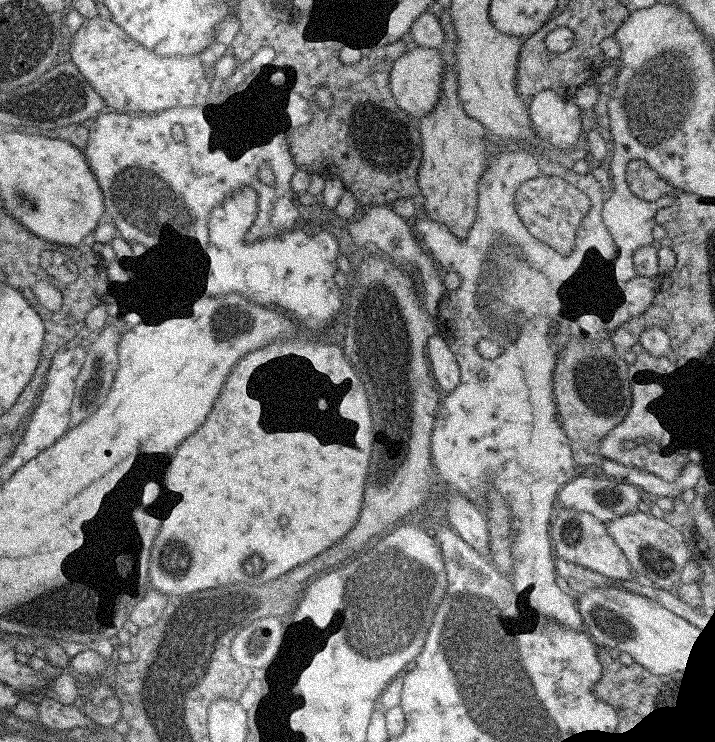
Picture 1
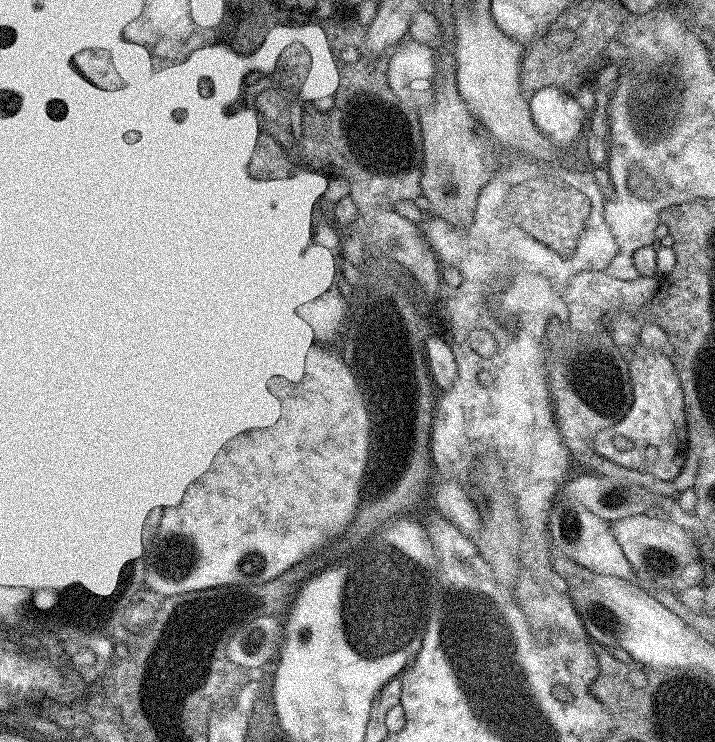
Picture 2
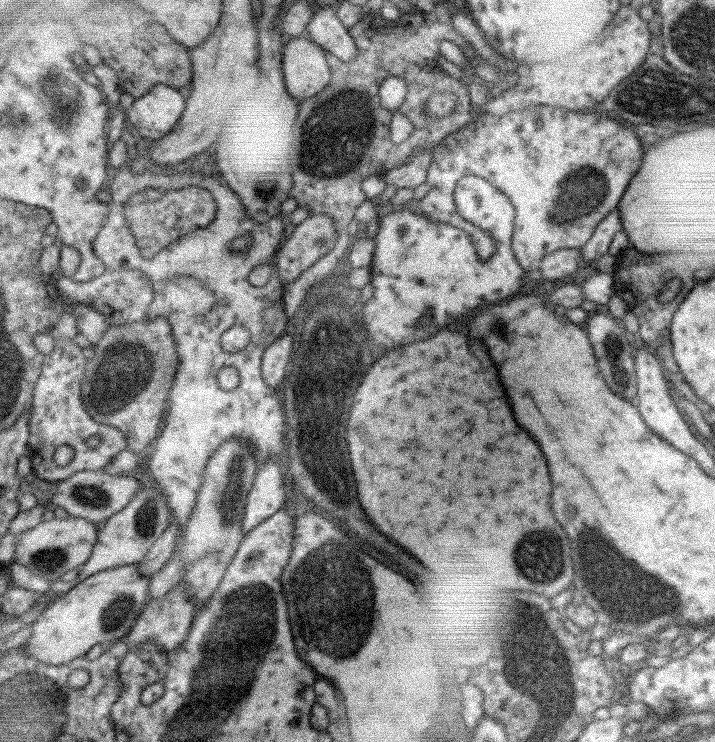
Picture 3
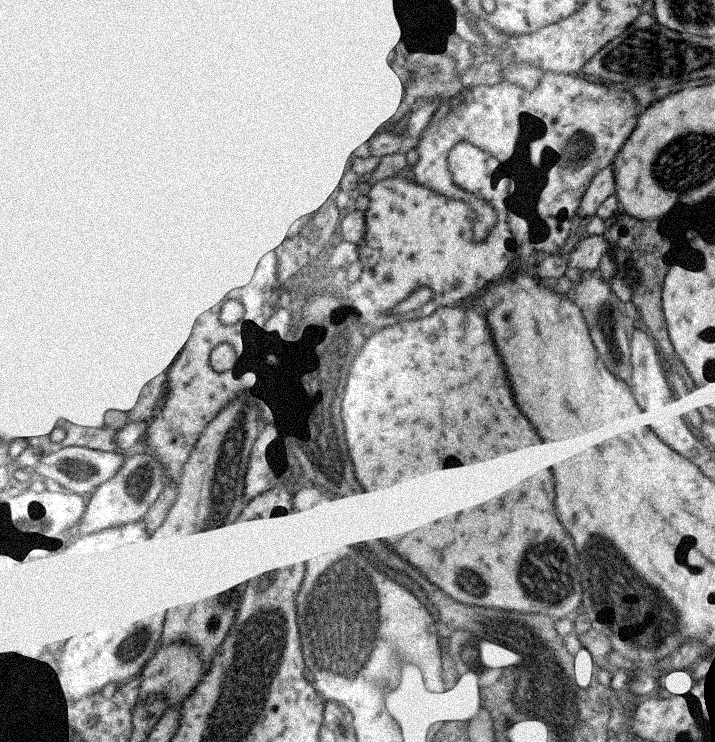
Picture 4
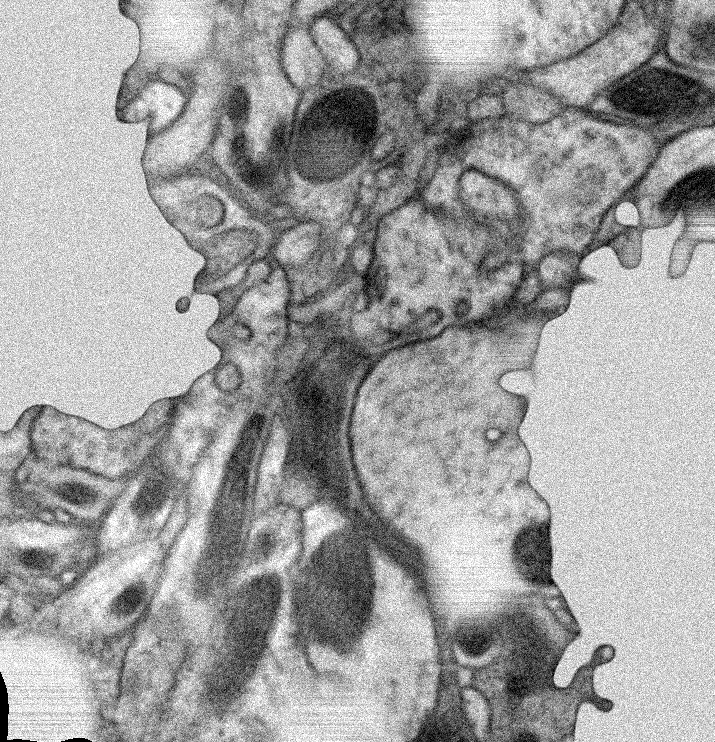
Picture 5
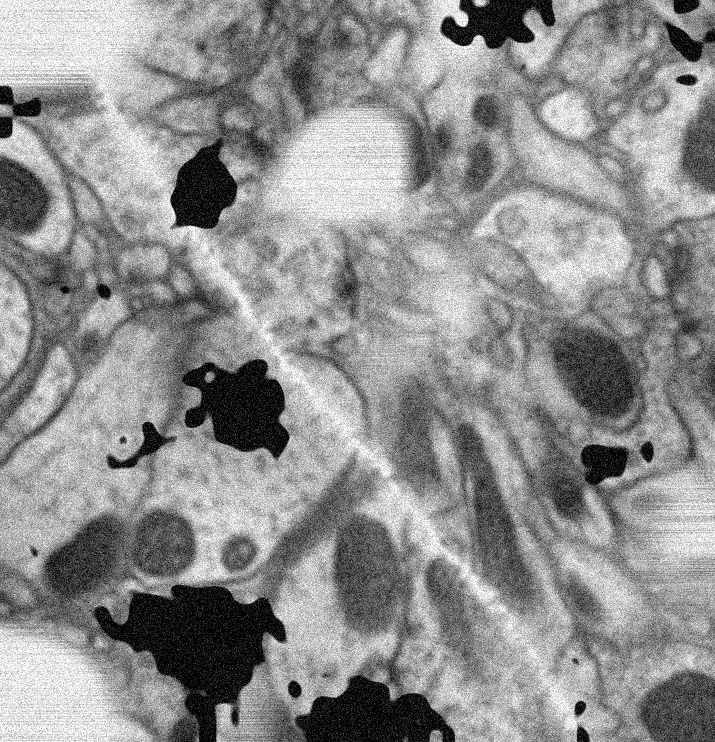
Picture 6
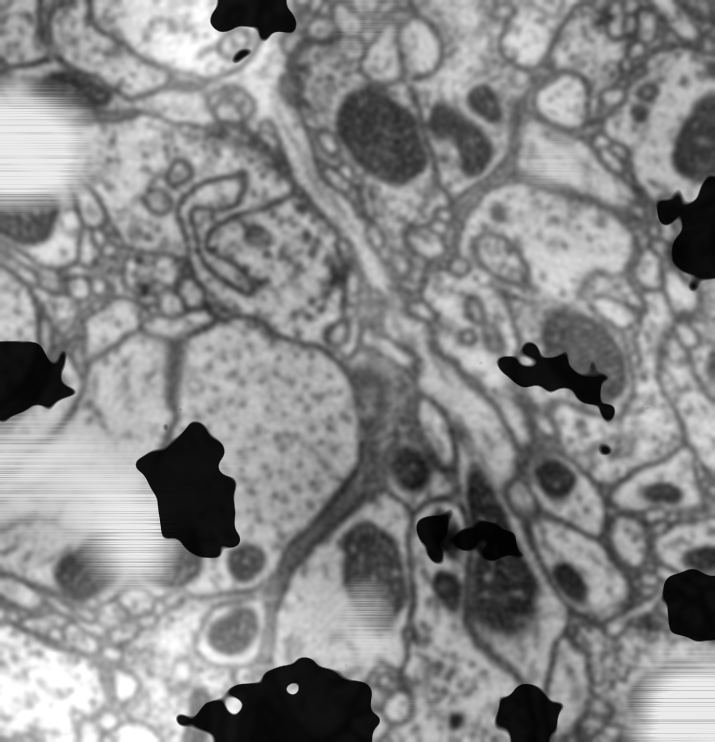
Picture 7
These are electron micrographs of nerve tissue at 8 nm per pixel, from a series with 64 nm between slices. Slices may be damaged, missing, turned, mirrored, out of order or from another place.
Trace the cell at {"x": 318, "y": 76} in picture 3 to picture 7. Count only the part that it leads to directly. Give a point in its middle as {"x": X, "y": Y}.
{"x": 421, "y": 48}

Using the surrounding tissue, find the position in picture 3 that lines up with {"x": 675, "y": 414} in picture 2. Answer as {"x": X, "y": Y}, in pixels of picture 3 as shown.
{"x": 39, "y": 414}

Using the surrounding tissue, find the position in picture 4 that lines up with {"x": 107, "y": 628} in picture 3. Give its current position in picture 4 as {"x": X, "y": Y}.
{"x": 119, "y": 669}

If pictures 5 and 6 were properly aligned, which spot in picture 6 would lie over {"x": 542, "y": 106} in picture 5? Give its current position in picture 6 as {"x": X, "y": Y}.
{"x": 179, "y": 116}

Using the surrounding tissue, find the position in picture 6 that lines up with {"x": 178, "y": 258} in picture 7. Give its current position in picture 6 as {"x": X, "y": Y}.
{"x": 172, "y": 247}

